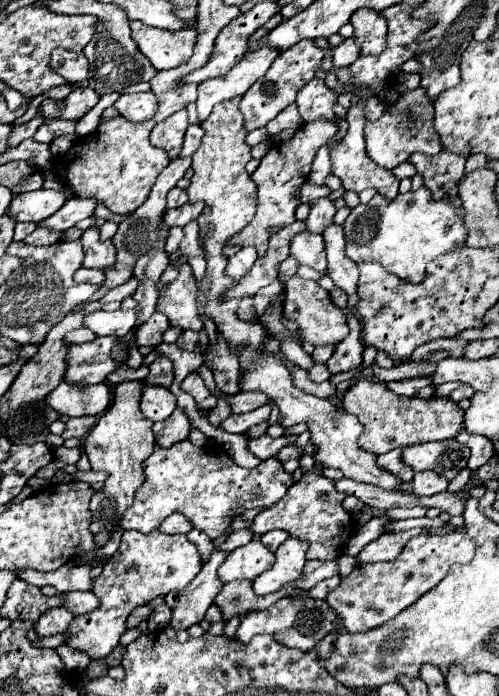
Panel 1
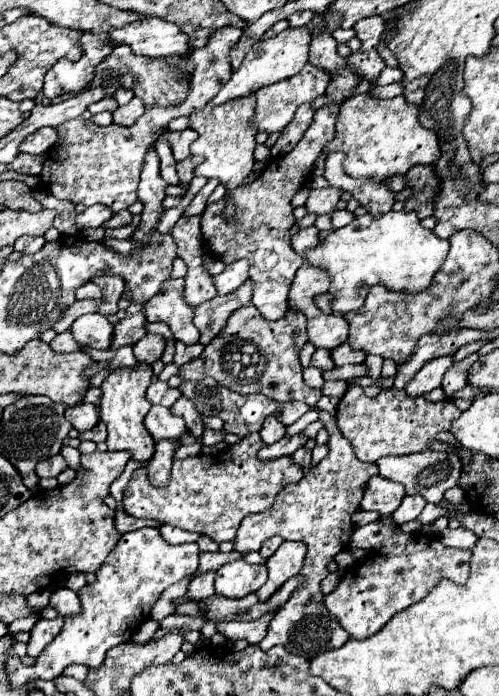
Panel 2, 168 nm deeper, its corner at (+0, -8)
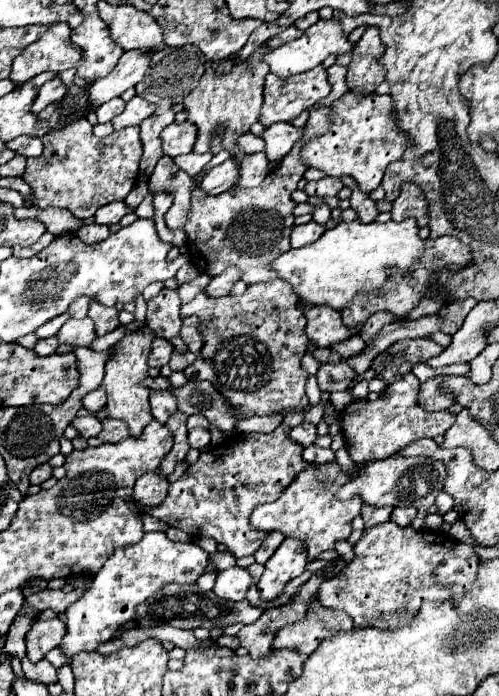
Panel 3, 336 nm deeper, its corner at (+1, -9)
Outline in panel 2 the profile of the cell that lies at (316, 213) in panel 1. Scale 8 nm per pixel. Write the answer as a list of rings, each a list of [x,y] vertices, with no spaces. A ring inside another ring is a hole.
[[[335,187],[315,189],[315,191],[311,191],[311,195],[305,203],[305,209],[307,209],[307,213],[315,213],[317,217],[319,215],[333,215],[337,209],[339,197],[341,197],[341,191]]]

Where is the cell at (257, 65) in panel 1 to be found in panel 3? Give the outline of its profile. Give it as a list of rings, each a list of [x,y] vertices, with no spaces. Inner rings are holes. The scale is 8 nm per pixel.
[[[318,20],[314,26],[310,26],[298,40],[284,44],[272,52],[268,52],[264,56],[264,62],[270,66],[270,72],[278,74],[280,78],[292,76],[292,74],[300,74],[300,72],[308,72],[312,68],[316,68],[318,64],[322,64],[328,56],[340,56],[346,52],[352,52],[354,44],[350,42],[348,34],[344,34],[342,24],[338,20]]]

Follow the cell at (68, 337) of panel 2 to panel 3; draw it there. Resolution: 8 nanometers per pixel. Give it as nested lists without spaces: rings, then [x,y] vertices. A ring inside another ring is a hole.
[[[52,336],[52,338],[44,338],[44,340],[38,340],[36,342],[36,346],[32,348],[38,356],[50,356],[50,354],[54,354],[56,352],[56,348],[58,348],[58,340]]]

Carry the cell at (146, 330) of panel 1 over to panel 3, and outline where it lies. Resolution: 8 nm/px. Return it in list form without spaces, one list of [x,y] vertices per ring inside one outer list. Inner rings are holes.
[[[156,338],[152,342],[152,352],[148,356],[148,366],[154,366],[154,368],[162,368],[164,364],[168,364],[170,360],[170,354],[172,354],[172,344],[164,338]]]

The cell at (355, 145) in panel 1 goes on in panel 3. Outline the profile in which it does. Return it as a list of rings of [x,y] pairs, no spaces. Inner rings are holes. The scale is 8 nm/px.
[[[342,176],[342,182],[344,182],[344,186],[348,186],[348,188],[352,190],[352,196],[350,196],[350,208],[358,214],[358,220],[364,222],[364,224],[374,222],[376,216],[378,216],[376,202],[374,202],[368,194],[360,192],[356,180],[352,180],[352,178],[348,178],[348,176]]]

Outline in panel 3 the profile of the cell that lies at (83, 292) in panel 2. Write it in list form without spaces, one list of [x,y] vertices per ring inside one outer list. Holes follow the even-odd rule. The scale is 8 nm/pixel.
[[[86,296],[76,298],[76,300],[70,304],[68,314],[70,314],[72,318],[84,318],[84,316],[86,316],[86,312],[88,312],[88,306],[90,306],[90,300],[88,300]]]

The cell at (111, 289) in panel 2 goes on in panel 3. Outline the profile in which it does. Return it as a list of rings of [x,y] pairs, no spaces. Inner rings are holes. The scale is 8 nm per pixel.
[[[92,302],[90,304],[90,310],[88,310],[88,316],[94,320],[96,324],[96,336],[104,336],[108,332],[112,332],[120,322],[118,322],[118,310],[116,308],[108,308],[108,306],[102,306],[98,302]]]

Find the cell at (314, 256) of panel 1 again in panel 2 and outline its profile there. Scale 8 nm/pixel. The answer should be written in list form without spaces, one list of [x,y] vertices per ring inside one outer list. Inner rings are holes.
[[[317,227],[301,229],[297,235],[291,237],[291,247],[293,247],[295,253],[299,253],[301,257],[305,255],[305,251],[317,247],[317,243],[319,243],[319,231],[317,231]]]

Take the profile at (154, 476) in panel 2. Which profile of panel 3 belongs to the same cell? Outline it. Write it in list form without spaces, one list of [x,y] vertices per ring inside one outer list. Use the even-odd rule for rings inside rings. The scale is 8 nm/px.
[[[148,472],[142,476],[134,486],[134,500],[142,508],[154,508],[156,504],[164,502],[168,490],[168,480],[160,476],[160,472]]]

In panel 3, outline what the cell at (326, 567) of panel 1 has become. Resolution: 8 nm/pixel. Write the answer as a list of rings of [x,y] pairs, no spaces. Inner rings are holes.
[[[168,584],[164,586],[162,592],[150,596],[150,600],[144,600],[136,608],[134,624],[138,628],[148,628],[148,626],[158,626],[158,620],[162,626],[172,626],[180,630],[196,630],[196,628],[226,628],[230,624],[242,622],[242,624],[252,624],[260,618],[264,610],[252,606],[248,600],[238,600],[238,602],[228,602],[220,600],[214,592],[202,592],[196,584]],[[148,622],[148,626],[146,626]]]

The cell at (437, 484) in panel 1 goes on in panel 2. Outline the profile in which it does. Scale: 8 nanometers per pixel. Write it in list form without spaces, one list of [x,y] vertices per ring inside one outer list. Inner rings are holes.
[[[407,495],[403,499],[403,503],[397,507],[397,511],[393,511],[393,519],[395,523],[407,523],[407,521],[413,521],[423,509],[425,509],[425,499],[421,495]]]

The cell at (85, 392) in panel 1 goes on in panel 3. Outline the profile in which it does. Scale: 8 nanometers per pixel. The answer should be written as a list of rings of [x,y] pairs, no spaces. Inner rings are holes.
[[[88,414],[84,418],[74,418],[72,426],[84,436],[84,438],[94,438],[102,432],[102,424],[94,414]]]

